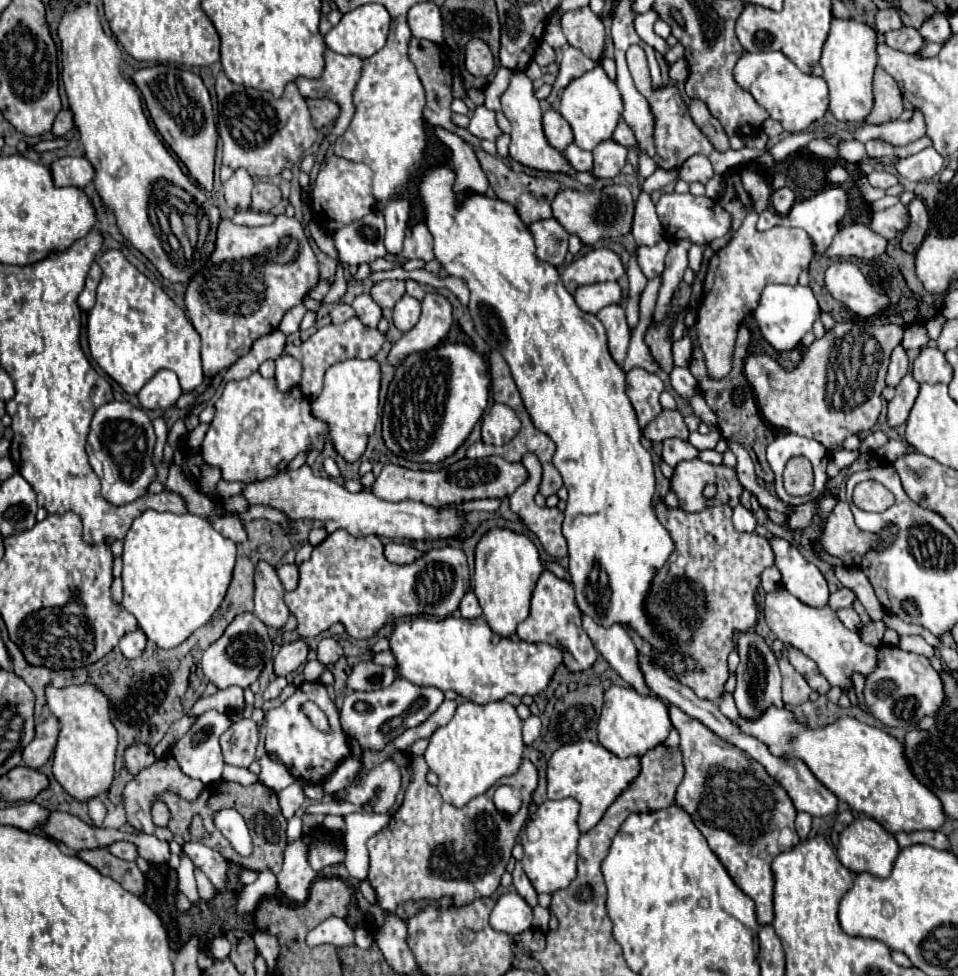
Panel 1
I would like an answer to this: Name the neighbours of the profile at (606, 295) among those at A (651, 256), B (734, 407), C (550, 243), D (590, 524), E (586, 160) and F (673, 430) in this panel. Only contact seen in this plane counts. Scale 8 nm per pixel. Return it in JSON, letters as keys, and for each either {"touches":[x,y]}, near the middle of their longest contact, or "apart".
{"A":"apart","B":"apart","C":"apart","D":{"touches":[581,308]},"E":"apart","F":"apart"}

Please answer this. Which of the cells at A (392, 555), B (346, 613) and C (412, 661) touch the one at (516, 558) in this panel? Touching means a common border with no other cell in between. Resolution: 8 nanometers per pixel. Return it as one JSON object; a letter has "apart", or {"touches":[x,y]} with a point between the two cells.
{"A":"apart","B":{"touches":[471,580]},"C":{"touches":[492,630]}}

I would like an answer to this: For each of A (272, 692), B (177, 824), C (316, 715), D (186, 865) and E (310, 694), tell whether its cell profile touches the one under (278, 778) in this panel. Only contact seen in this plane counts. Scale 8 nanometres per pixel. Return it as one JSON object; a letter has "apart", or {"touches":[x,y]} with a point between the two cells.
{"A":"apart","B":{"touches":[268,786]},"C":"apart","D":"apart","E":{"touches":[289,770]}}

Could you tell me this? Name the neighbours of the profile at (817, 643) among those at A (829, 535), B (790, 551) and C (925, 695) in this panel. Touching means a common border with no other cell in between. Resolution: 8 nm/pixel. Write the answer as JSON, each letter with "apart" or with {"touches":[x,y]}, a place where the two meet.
{"A":"apart","B":{"touches":[801,600]},"C":{"touches":[877,663]}}

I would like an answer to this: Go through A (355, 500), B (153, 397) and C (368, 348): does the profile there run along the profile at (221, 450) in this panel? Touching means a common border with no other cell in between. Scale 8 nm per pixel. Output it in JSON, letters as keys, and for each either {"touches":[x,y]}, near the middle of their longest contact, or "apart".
{"A":{"touches":[265,478]},"B":"apart","C":{"touches":[303,392]}}

